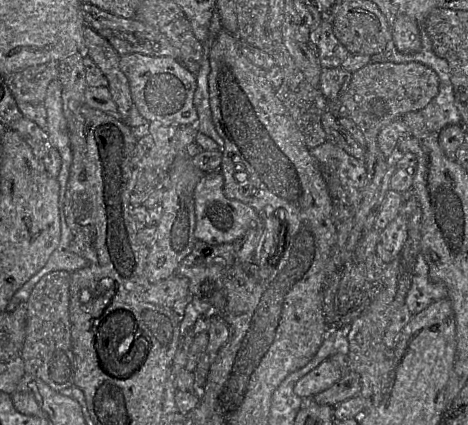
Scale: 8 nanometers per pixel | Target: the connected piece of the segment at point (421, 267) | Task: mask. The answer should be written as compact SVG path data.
M422 254L416 256L411 286L407 291L404 305L412 315L419 313L433 302L447 298L447 288L444 284L432 282L428 276L428 265Z

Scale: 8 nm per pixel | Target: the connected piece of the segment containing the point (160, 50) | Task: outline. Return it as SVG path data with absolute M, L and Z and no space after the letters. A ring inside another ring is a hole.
M83 3L81 10L86 26L107 40L119 56L140 53L148 56L168 56L177 60L179 59L179 50L170 43L163 33L152 26L134 18L126 19L113 15L92 4Z

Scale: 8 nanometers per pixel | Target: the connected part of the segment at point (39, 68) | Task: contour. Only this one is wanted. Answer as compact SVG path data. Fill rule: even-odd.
M51 61L3 76L16 102L43 103L49 84L58 79L59 61Z

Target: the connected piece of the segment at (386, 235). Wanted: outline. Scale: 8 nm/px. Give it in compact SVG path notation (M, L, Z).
M396 216L380 233L375 255L386 265L396 258L407 239L407 219Z

